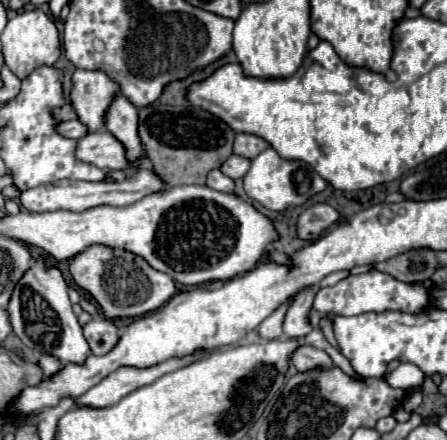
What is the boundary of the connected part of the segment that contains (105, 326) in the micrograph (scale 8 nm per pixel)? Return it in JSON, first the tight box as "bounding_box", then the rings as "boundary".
{"bounding_box":[84,318,120,356],"boundary":[[[98,318],[98,320],[90,320],[84,326],[84,338],[88,340],[94,356],[104,356],[118,344],[120,334],[118,334],[118,328],[110,320]]]}

